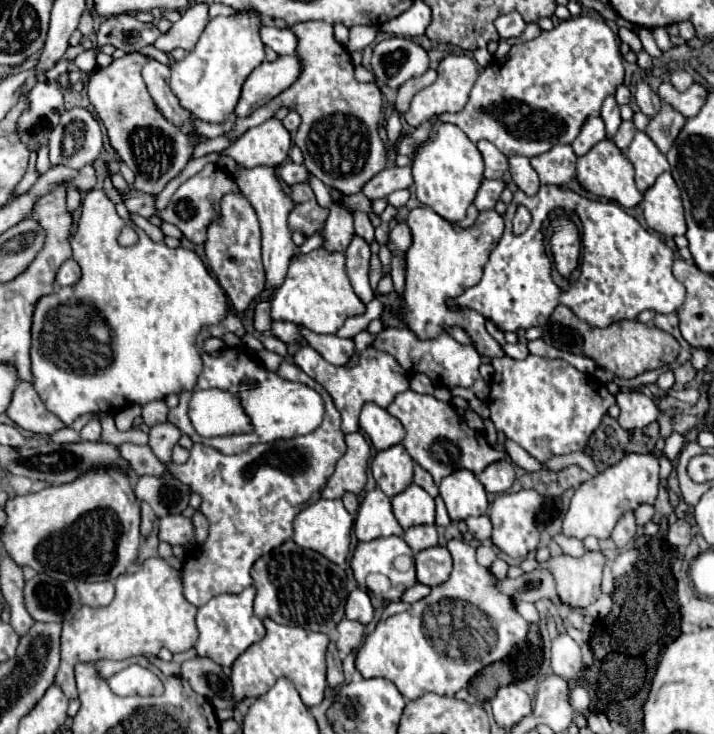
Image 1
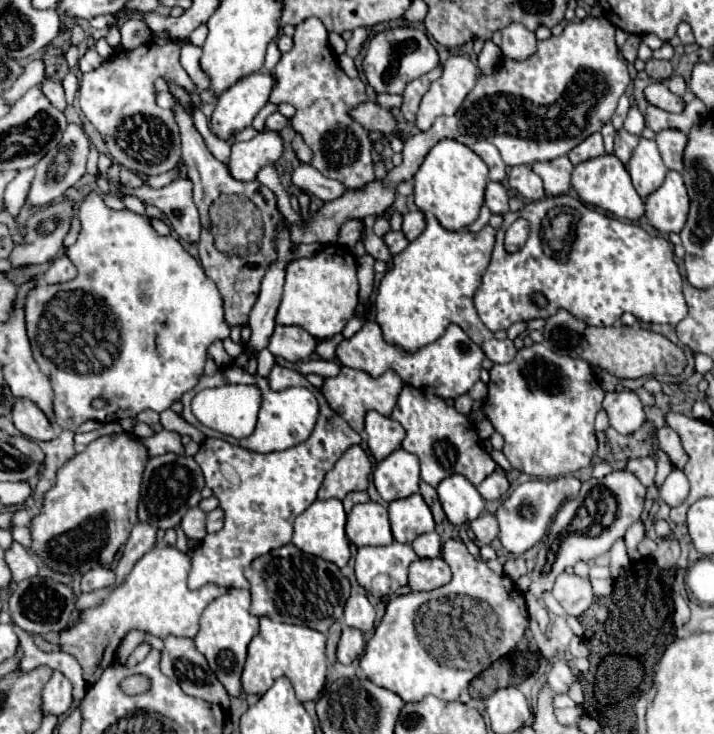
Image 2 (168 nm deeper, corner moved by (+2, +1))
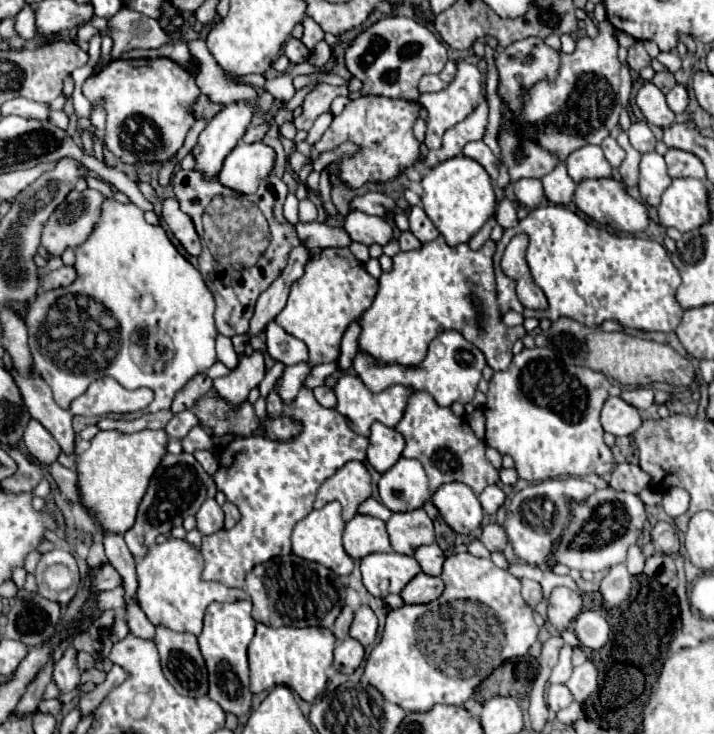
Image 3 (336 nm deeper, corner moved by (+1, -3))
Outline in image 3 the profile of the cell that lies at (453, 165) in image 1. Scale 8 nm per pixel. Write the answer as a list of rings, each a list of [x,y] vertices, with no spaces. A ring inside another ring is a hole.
[[[462,154],[430,168],[428,174],[422,178],[422,188],[422,208],[432,224],[438,228],[438,232],[446,238],[448,246],[468,242],[470,236],[476,234],[496,210],[496,196],[490,176],[478,162]]]

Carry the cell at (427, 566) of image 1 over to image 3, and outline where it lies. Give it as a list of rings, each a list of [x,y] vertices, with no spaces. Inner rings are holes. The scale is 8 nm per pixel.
[[[424,572],[416,574],[400,592],[406,604],[426,604],[436,600],[444,590],[444,582],[440,576],[428,576]]]

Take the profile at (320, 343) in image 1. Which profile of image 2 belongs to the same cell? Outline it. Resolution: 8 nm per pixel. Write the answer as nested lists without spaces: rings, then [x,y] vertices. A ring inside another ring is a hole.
[[[367,320],[363,324],[363,328],[353,338],[343,340],[337,346],[337,358],[343,366],[363,370],[373,378],[381,376],[387,370],[393,370],[399,374],[399,378],[405,384],[415,386],[425,392],[431,392],[431,394],[447,400],[447,398],[457,398],[461,394],[467,394],[473,388],[473,384],[479,380],[479,370],[481,370],[481,362],[483,362],[485,354],[457,324],[451,324],[445,330],[445,334],[441,338],[437,338],[435,342],[423,346],[415,354],[407,354],[407,352],[399,350],[397,346],[387,344],[383,340],[383,334],[381,334],[381,328],[377,326],[377,322]]]

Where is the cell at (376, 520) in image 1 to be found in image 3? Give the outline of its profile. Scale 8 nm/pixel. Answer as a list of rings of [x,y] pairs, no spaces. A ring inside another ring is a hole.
[[[356,514],[350,522],[346,522],[344,550],[352,558],[364,558],[372,552],[390,552],[392,546],[388,540],[386,524],[380,518]]]

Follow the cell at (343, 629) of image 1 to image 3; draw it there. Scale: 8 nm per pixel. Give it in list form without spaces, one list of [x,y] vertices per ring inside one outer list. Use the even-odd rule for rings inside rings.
[[[346,638],[338,642],[334,650],[334,668],[342,674],[352,674],[364,660],[364,646],[354,642],[354,638]]]

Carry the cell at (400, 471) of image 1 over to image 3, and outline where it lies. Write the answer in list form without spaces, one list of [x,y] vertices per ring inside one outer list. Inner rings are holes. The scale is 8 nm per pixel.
[[[400,458],[390,470],[386,470],[378,482],[382,504],[392,512],[408,512],[422,508],[430,498],[428,478],[418,460]]]

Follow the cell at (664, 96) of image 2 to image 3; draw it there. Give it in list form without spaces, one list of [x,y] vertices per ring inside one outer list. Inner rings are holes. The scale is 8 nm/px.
[[[646,82],[640,88],[636,102],[638,102],[638,108],[642,110],[642,114],[646,116],[646,120],[654,126],[666,128],[676,118],[676,114],[666,106],[666,96],[652,82]]]

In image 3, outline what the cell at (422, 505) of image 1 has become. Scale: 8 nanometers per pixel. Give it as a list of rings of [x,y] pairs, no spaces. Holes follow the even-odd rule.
[[[424,508],[394,512],[386,522],[390,544],[398,554],[412,556],[416,548],[434,542],[434,526]]]

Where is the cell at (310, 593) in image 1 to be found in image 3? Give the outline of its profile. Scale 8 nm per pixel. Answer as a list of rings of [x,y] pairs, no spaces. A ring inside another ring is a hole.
[[[294,554],[280,556],[258,564],[246,576],[246,592],[252,598],[254,610],[252,618],[266,626],[322,626],[332,628],[338,614],[344,608],[346,586],[340,582],[340,576],[334,574],[330,568],[308,562]]]

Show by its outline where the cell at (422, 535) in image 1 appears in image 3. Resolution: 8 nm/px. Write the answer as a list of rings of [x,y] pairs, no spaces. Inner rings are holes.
[[[428,544],[428,546],[420,546],[414,554],[414,558],[418,560],[422,572],[430,574],[430,576],[440,576],[442,572],[442,564],[444,564],[444,552],[438,544]]]

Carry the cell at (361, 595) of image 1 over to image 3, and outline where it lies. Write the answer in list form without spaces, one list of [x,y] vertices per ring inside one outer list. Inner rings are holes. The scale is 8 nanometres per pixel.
[[[360,606],[354,612],[354,622],[350,626],[350,636],[356,638],[358,642],[362,642],[364,646],[368,646],[376,640],[376,632],[378,632],[376,614],[372,612],[370,606]]]

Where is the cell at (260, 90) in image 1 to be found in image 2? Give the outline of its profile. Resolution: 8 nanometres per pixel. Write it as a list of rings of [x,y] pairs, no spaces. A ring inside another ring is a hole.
[[[257,72],[233,84],[215,104],[211,114],[211,132],[227,142],[237,132],[251,126],[257,112],[269,102],[273,84],[275,80],[269,72]]]

